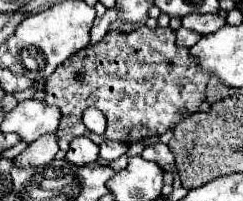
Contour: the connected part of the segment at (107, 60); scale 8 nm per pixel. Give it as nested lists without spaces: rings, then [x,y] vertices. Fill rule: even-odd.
[[[142,25],[130,33],[112,29],[98,43],[86,47],[86,51],[78,51],[78,55],[74,55],[70,63],[62,63],[62,67],[58,67],[58,71],[54,71],[50,79],[46,79],[44,103],[56,103],[62,113],[62,119],[56,131],[56,141],[62,151],[68,151],[70,141],[80,135],[90,137],[96,145],[102,145],[104,141],[118,141],[118,143],[130,145],[130,143],[136,143],[154,135],[162,135],[174,129],[182,113],[188,113],[188,115],[196,113],[200,103],[206,99],[208,79],[210,75],[200,71],[198,61],[190,55],[190,51],[176,45],[176,31],[172,27],[150,29]],[[90,105],[100,109],[108,121],[104,135],[96,135],[88,131],[82,123],[82,111]]]

